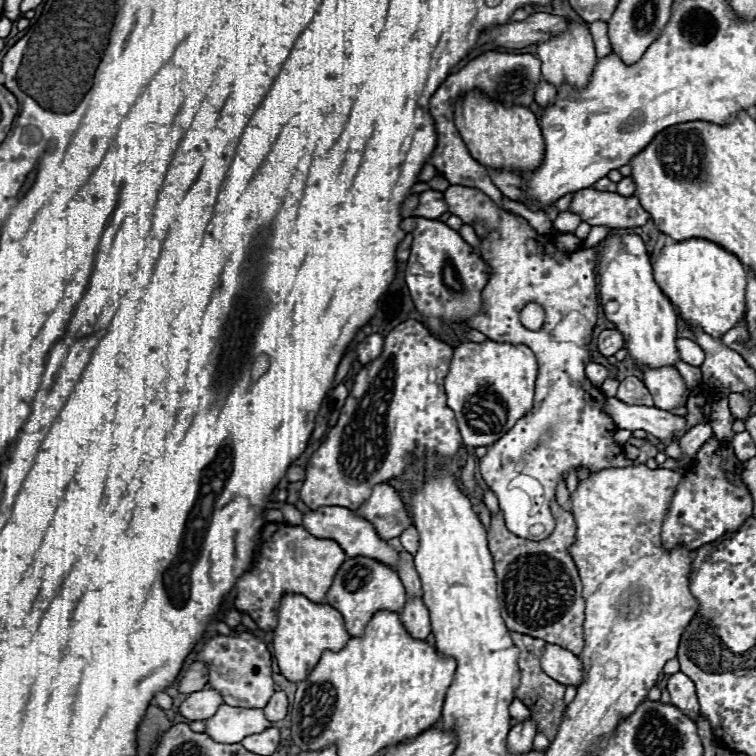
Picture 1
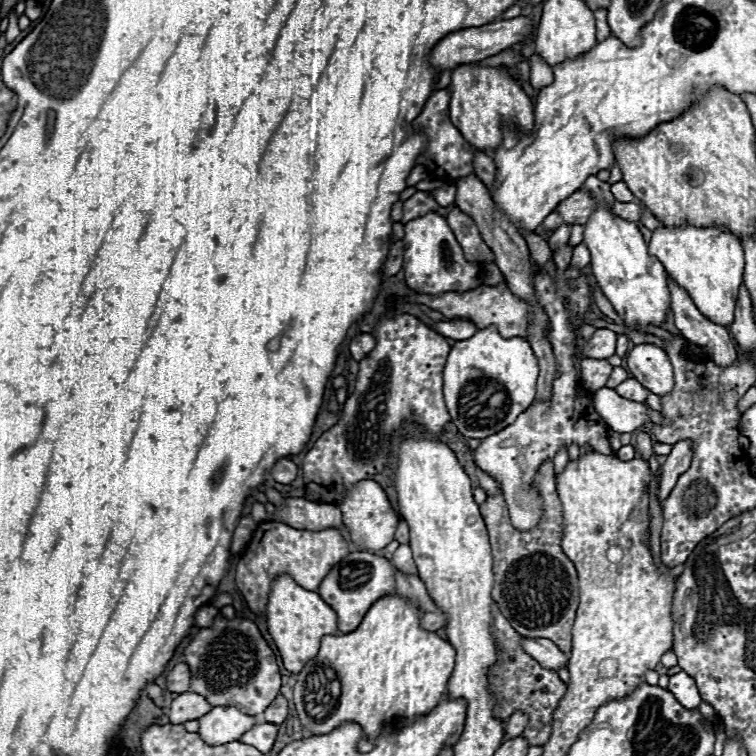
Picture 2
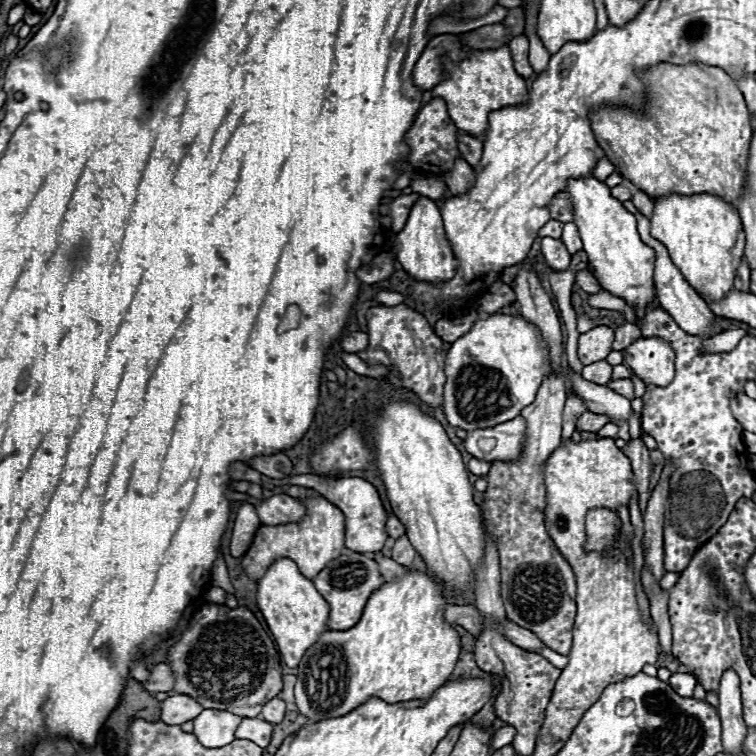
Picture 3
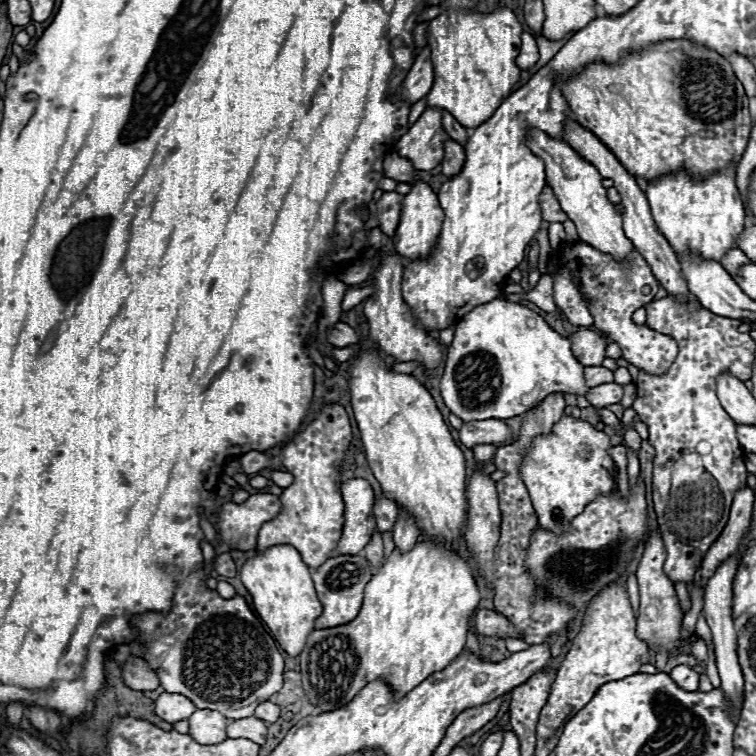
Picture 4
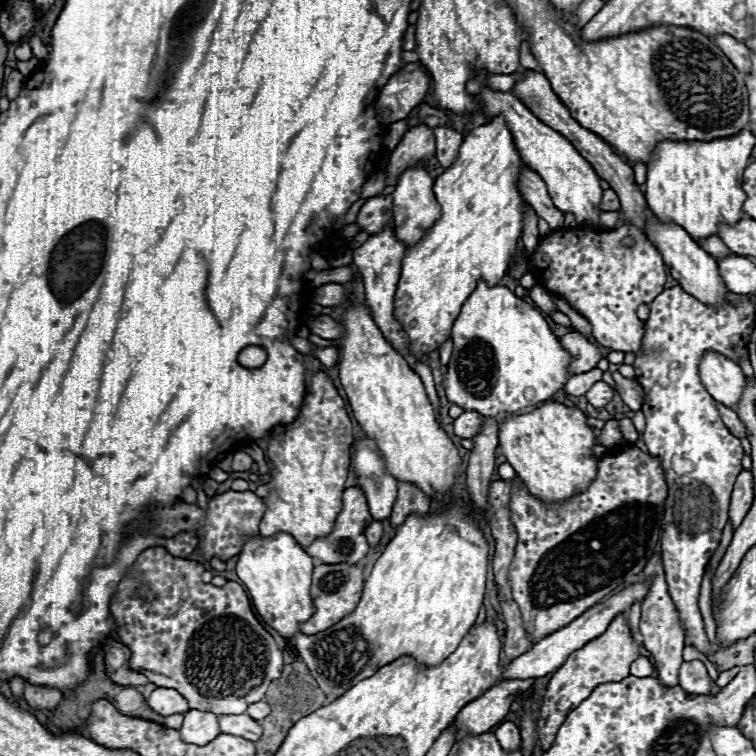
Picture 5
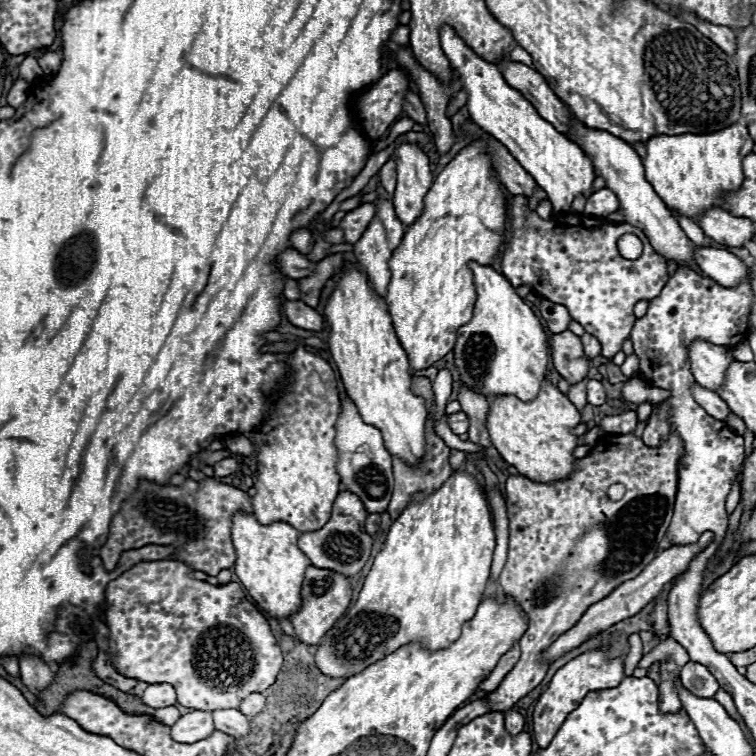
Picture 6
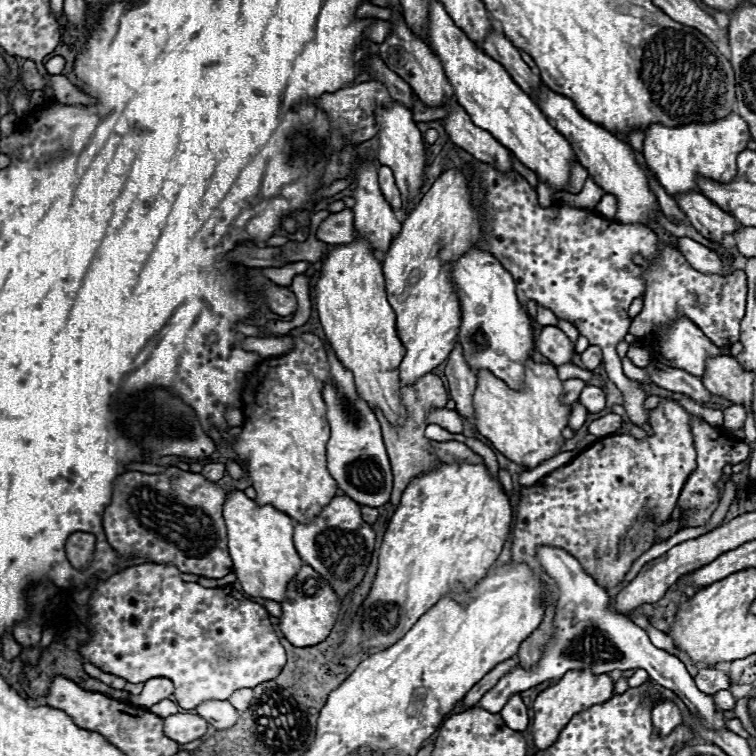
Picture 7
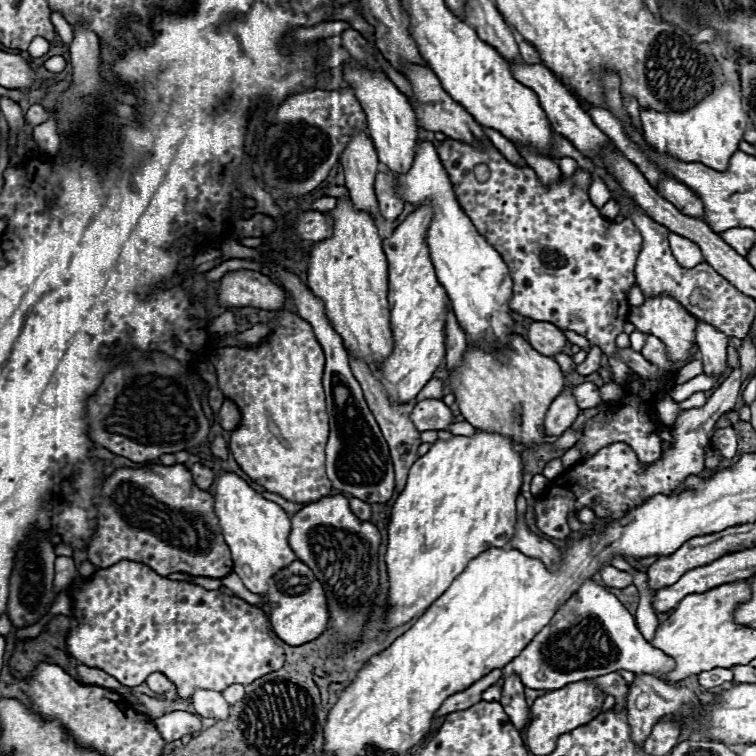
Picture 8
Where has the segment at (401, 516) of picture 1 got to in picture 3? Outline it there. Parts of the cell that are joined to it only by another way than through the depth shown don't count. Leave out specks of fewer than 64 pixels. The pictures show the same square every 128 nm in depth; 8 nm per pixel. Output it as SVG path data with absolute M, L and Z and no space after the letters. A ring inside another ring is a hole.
M306 474L306 476L292 476L290 484L296 486L304 486L304 488L314 488L318 490L328 502L332 502L334 506L338 506L344 514L346 520L346 548L354 550L354 552L380 552L384 548L384 542L388 540L388 532L386 532L386 516L388 512L382 506L382 500L376 492L376 488L362 480L362 478L322 478L322 476L314 476L314 474Z

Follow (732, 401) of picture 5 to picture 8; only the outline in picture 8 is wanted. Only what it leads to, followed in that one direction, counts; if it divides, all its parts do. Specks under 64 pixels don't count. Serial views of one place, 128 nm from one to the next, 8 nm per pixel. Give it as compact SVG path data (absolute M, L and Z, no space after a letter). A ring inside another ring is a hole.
M654 296L650 300L646 300L640 308L630 308L628 314L628 322L632 322L636 326L636 330L644 332L644 334L652 334L656 338L660 338L660 342L666 346L666 354L674 364L682 364L690 358L692 348L696 344L694 336L696 336L696 326L698 320L694 316L690 316L676 300L672 300L670 296Z

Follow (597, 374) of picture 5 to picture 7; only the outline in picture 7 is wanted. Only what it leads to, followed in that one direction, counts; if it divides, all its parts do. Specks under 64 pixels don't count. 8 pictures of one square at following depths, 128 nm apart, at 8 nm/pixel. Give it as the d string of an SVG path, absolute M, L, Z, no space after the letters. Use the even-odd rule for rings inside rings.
M580 400L578 402L574 402L574 406L572 406L572 414L570 414L570 422L568 422L568 426L572 428L572 430L578 430L582 424L584 424L584 420L586 420L586 416L588 416L588 412L586 412L586 408L580 404Z

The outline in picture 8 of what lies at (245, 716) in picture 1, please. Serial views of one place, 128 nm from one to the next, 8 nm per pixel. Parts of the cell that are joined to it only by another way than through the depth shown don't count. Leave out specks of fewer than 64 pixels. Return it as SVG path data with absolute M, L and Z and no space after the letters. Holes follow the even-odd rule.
M170 712L170 714L164 714L160 718L154 720L158 732L162 734L162 738L166 742L174 742L174 740L180 740L182 736L186 734L194 734L200 730L202 722L196 714L190 714L190 712Z

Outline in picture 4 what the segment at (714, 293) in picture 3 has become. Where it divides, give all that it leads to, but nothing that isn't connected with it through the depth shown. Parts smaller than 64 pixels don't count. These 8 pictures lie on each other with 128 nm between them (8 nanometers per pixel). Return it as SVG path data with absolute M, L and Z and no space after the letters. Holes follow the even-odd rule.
M728 166L720 174L706 180L694 180L680 172L678 176L662 176L648 184L646 198L658 232L668 240L678 256L696 254L702 260L722 262L730 248L736 248L738 236L744 232L744 204L736 188L736 168Z

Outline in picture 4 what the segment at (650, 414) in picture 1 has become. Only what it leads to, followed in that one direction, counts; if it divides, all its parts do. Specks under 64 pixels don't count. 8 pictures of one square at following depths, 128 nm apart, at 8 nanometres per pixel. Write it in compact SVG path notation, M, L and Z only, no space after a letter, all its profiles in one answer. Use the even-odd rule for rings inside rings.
M500 298L480 304L472 308L468 314L464 314L462 320L456 324L456 334L448 348L446 368L440 378L444 404L462 422L488 420L488 418L508 420L528 412L552 392L586 396L590 388L586 388L586 380L582 372L584 366L572 356L570 344L572 342L568 338L562 338L560 334L556 334L540 314L526 308L524 304L512 304Z

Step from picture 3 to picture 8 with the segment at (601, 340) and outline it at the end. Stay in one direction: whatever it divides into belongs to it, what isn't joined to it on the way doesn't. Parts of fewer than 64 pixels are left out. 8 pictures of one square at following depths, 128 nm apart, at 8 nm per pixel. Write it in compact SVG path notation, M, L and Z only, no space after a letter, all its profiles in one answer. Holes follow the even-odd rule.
M534 322L528 328L528 342L534 350L538 350L544 356L556 356L564 350L566 336L560 328L556 328L550 322ZM566 386L564 392L558 394L558 398L552 402L550 410L546 412L546 420L544 420L546 436L560 436L566 428L572 426L572 422L576 420L578 414L580 414L580 408L574 400L572 386Z

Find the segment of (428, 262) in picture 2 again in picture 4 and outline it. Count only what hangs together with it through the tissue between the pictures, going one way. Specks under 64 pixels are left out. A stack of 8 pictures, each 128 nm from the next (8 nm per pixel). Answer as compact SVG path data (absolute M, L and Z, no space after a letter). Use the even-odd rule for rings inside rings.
M414 182L412 190L404 196L402 216L400 216L400 224L396 230L396 252L404 256L406 260L426 258L438 240L438 232L442 230L442 220L444 220L444 212L432 188L424 182Z

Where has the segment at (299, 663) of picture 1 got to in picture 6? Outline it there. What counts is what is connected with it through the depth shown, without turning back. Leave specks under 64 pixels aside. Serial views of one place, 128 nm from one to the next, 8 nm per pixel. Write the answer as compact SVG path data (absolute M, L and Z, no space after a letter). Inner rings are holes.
M236 512L232 524L232 540L238 556L234 572L246 592L254 598L254 602L276 620L290 618L294 612L298 612L298 608L302 606L302 580L306 568L310 566L310 560L306 560L306 556L298 548L298 532L286 522L262 526L254 516Z

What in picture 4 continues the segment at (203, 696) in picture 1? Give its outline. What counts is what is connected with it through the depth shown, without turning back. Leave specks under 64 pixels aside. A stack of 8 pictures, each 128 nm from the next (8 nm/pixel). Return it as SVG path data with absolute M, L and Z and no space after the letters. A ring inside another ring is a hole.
M164 692L156 698L156 714L170 724L176 724L180 720L188 720L196 710L198 708L194 708L194 704L182 694Z

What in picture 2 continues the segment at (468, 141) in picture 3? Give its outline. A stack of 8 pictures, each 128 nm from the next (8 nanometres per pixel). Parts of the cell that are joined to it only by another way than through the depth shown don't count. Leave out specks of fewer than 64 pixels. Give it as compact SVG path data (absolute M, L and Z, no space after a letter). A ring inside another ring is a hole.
M474 150L474 168L476 168L476 176L486 186L494 184L494 180L496 180L496 166L494 166L494 160L486 152Z

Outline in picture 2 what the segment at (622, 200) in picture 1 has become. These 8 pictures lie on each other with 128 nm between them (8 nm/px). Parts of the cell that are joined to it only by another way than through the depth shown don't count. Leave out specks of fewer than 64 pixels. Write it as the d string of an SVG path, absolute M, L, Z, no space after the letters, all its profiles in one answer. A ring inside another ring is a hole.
M578 190L558 204L558 212L568 224L586 224L586 220L592 216L596 206L598 202L594 196L590 196L590 192ZM614 200L610 210L614 212L614 216L620 216L620 218L630 220L630 222L638 222L640 216L642 216L642 206L636 204L636 202L618 202L618 200Z

